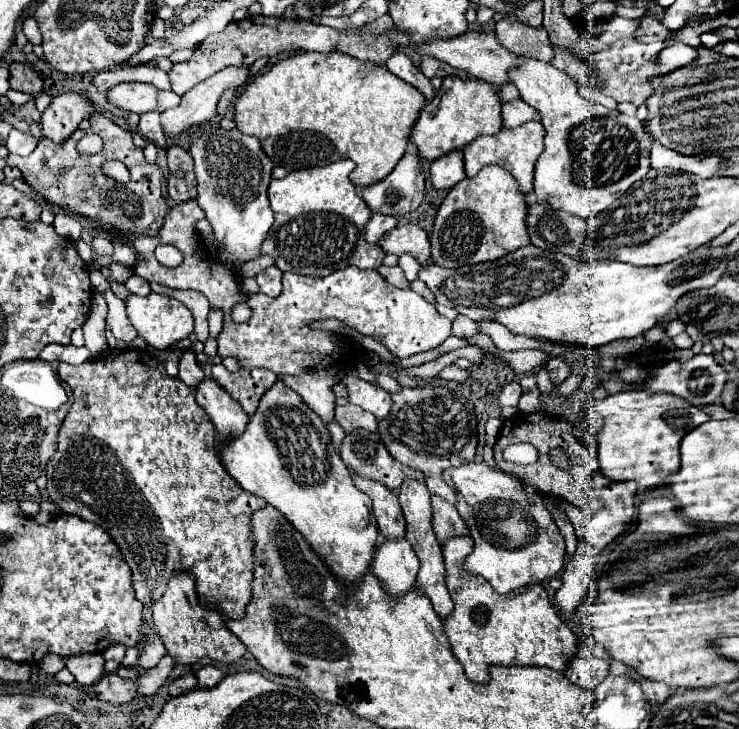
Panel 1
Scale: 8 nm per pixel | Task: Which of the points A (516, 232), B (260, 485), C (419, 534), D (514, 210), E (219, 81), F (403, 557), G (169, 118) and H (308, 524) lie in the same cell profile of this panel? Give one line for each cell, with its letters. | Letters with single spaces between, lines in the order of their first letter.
A D
B H
C
E G
F

